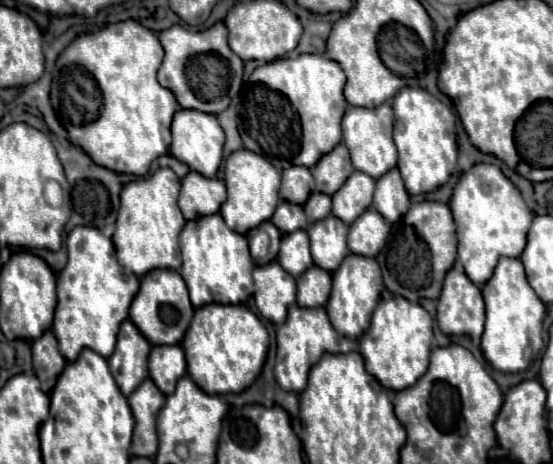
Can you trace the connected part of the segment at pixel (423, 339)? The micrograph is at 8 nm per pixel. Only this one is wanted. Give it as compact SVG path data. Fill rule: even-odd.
M400 295L382 299L372 315L370 331L362 335L360 353L366 359L366 369L392 391L412 387L428 369L428 357L432 349L432 317L418 303L410 303Z

